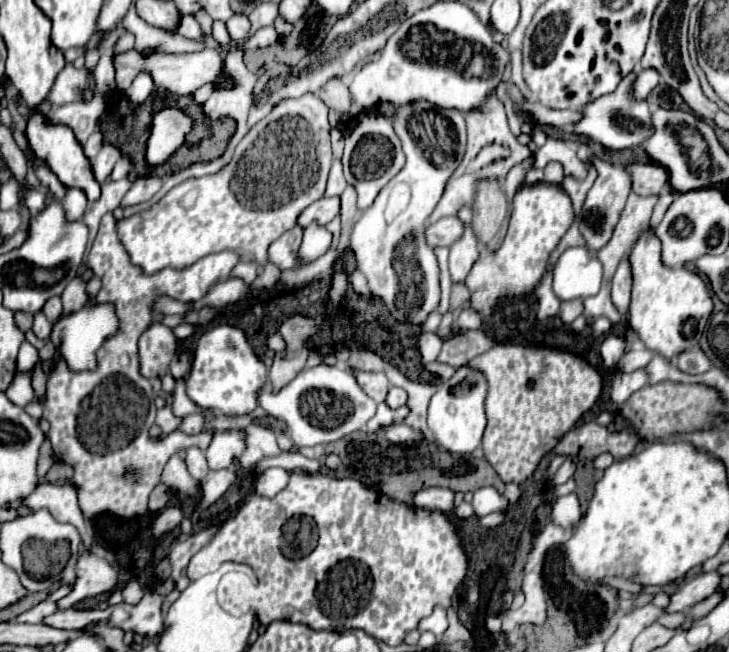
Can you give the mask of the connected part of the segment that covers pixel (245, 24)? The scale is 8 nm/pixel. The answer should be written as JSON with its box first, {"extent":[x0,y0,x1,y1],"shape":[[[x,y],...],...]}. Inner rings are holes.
{"extent":[226,15,250,39],"shape":[[[232,15],[232,17],[226,21],[226,29],[228,29],[228,33],[230,33],[232,39],[242,39],[242,37],[246,37],[248,27],[250,27],[250,21],[248,21],[248,17],[244,17],[244,15]]]}

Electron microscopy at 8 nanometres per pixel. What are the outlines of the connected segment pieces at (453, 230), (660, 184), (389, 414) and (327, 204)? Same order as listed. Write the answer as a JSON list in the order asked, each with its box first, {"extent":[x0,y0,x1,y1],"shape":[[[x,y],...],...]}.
[{"extent":[426,217,462,247],"shape":[[[444,217],[426,227],[426,243],[430,247],[450,245],[458,235],[462,235],[462,223],[458,223],[458,217]]]},{"extent":[628,163,668,195],"shape":[[[632,163],[628,167],[632,191],[638,195],[656,195],[668,185],[668,173],[654,163]]]},{"extent":[368,403,410,433],"shape":[[[380,403],[376,415],[368,421],[368,431],[376,433],[376,431],[382,431],[388,425],[404,423],[404,419],[408,417],[408,413],[410,413],[410,409],[406,405],[400,407],[400,409],[390,409],[386,403]]]},{"extent":[298,197,340,227],"shape":[[[322,197],[318,201],[314,201],[300,217],[298,217],[298,225],[306,227],[312,221],[318,221],[320,225],[330,223],[336,215],[340,213],[340,197]]]}]

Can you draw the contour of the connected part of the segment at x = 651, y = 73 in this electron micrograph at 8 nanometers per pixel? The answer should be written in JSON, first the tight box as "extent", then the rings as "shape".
{"extent":[630,67,660,101],"shape":[[[652,67],[650,69],[636,69],[636,77],[634,77],[632,85],[630,85],[632,99],[636,99],[636,101],[646,99],[648,93],[658,85],[658,79],[660,79],[660,75]]]}

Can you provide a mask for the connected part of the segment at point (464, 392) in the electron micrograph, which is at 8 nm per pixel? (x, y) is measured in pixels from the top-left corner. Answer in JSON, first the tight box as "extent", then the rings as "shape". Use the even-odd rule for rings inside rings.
{"extent":[428,367,486,455],"shape":[[[460,367],[452,379],[444,381],[430,399],[428,407],[428,429],[432,431],[436,443],[450,453],[458,455],[472,453],[480,445],[482,431],[486,429],[484,399],[486,379],[482,379],[478,371],[470,371],[470,367]]]}

